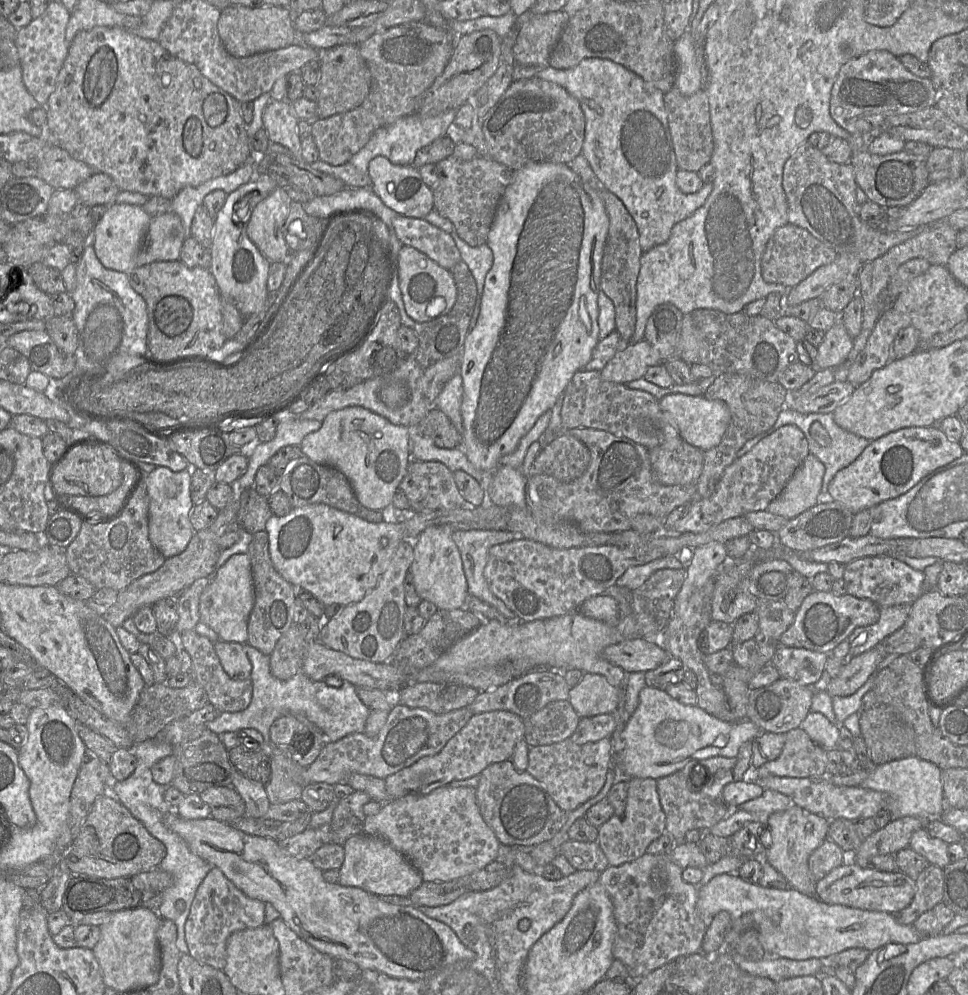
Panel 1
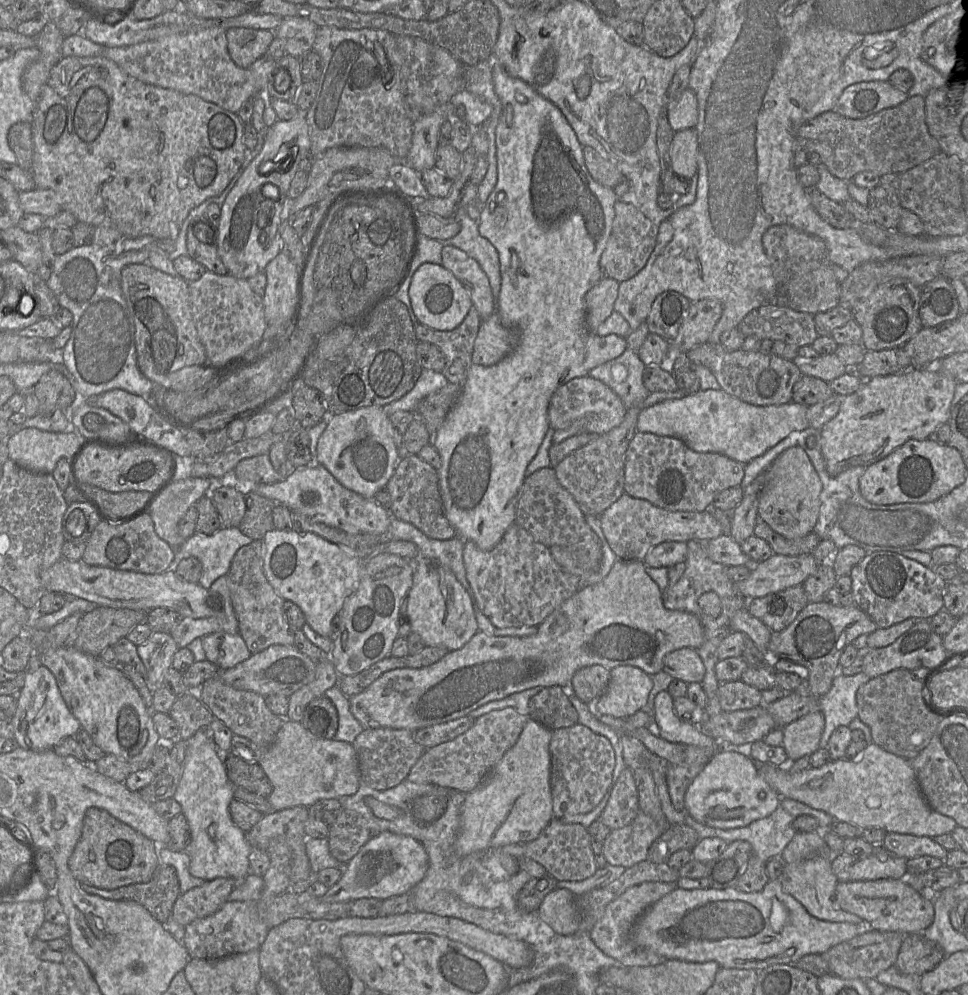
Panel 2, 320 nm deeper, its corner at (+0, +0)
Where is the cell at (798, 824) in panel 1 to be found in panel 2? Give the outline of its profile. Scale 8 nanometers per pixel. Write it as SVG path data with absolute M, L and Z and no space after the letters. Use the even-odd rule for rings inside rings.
M817 856L795 863L786 863L780 875L782 889L800 902L813 917L830 922L848 922L865 925L855 914L843 911L835 902L834 894L838 879L832 871L831 859Z

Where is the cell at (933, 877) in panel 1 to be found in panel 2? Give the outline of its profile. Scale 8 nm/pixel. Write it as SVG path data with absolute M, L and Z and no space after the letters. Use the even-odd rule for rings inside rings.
M867 929L854 938L830 948L822 955L829 966L829 973L844 979L876 978L882 971L895 965L899 949L907 934Z

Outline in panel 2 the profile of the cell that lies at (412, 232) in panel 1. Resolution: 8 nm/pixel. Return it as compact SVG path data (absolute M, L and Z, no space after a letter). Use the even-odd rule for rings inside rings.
M452 245L442 248L441 257L442 265L450 270L468 291L482 321L497 311L497 301L489 278L474 258Z

